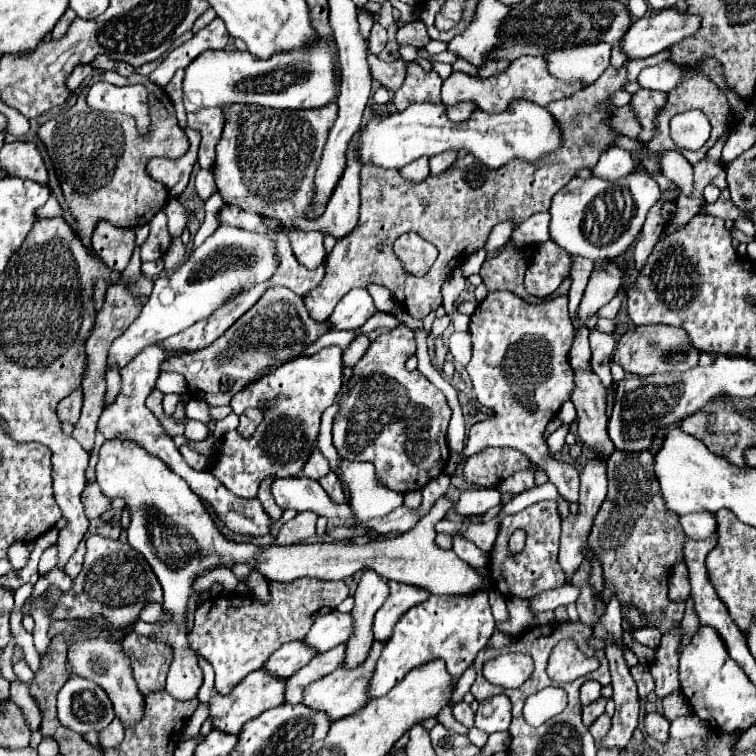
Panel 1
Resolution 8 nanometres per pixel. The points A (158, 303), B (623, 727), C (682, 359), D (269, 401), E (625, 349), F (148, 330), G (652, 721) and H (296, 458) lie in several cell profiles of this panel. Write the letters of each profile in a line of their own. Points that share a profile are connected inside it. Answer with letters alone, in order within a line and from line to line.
A F
B
C E
D H
G

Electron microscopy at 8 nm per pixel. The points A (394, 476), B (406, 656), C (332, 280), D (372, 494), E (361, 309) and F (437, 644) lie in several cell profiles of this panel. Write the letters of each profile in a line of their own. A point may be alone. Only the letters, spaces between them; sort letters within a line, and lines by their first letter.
A
B F
C
D
E

